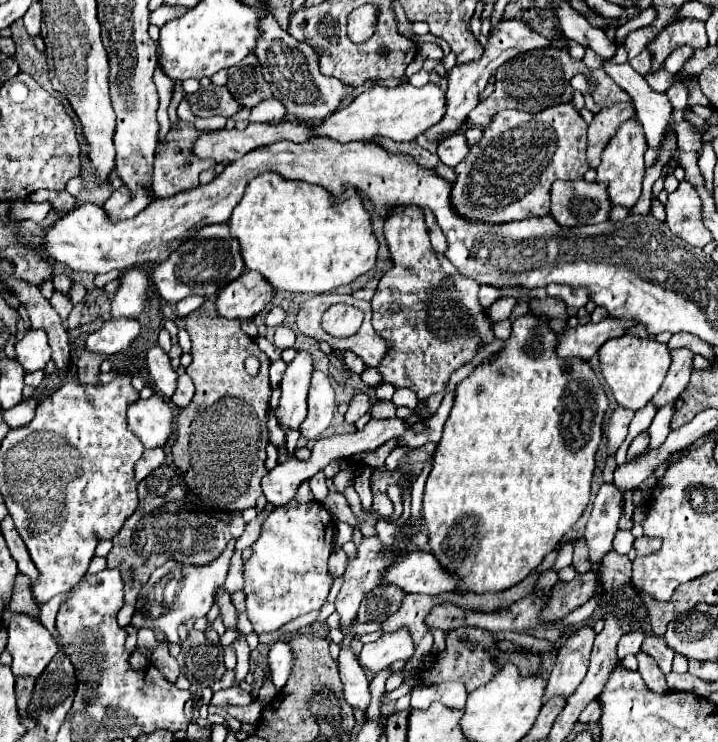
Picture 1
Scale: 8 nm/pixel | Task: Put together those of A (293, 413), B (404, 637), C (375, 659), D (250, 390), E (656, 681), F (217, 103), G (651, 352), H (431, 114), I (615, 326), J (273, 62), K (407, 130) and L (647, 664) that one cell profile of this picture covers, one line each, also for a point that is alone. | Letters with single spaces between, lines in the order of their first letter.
A
B C
D
E L
F
G
H K
I
J

